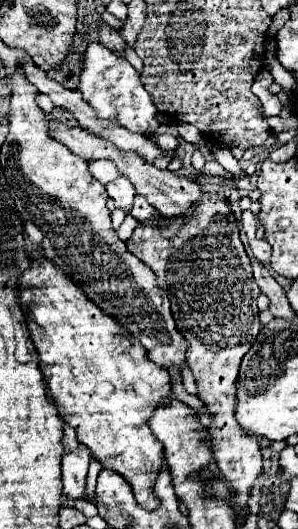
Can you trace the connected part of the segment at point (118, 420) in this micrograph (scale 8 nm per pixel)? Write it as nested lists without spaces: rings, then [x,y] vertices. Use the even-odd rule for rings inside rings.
[[[32,253],[30,259],[30,269],[20,277],[20,307],[26,315],[30,337],[40,355],[40,371],[46,379],[48,397],[52,405],[56,405],[60,417],[76,429],[78,441],[92,451],[92,457],[100,461],[102,467],[120,473],[130,483],[138,505],[154,511],[160,501],[156,501],[152,483],[164,467],[164,449],[148,427],[148,419],[172,393],[170,373],[152,363],[140,341],[120,327],[112,317],[108,317],[100,307],[96,307],[66,273],[62,273],[42,255]]]

